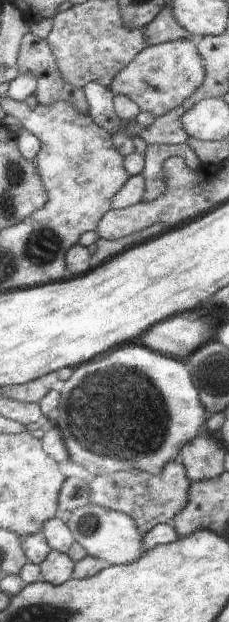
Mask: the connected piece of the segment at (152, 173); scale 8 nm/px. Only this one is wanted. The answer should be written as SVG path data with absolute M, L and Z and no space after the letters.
M188 142L182 145L147 145L143 155L145 166L141 176L148 189L142 201L154 201L165 192L164 163L171 157L182 158L194 172L202 166L201 160L188 146Z

